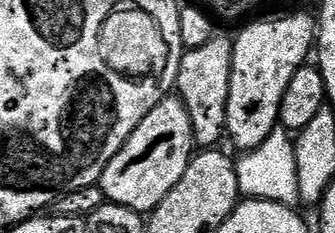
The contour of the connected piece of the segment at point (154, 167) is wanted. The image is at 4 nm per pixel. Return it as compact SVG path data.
M169 95L150 111L150 115L146 115L146 119L142 119L142 123L138 123L118 155L110 159L98 184L107 200L148 215L160 206L166 195L170 195L178 179L186 175L186 167L193 156L190 115L179 96Z

